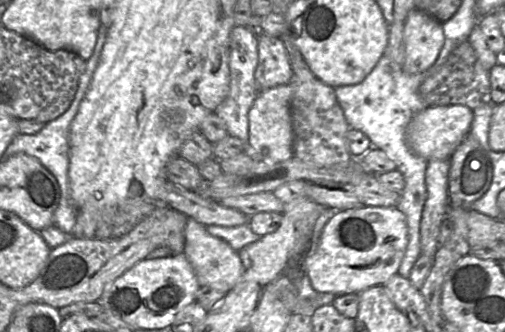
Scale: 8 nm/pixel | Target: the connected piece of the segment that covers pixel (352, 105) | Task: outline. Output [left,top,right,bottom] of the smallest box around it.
[334,55,431,278]

